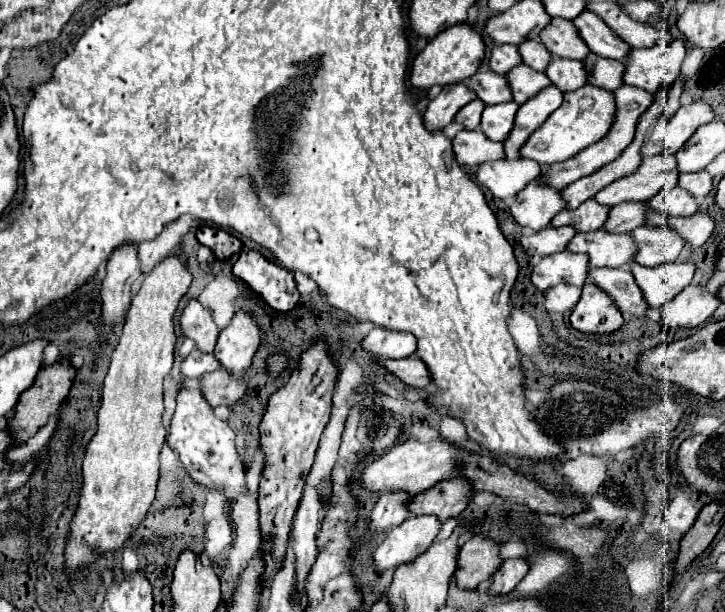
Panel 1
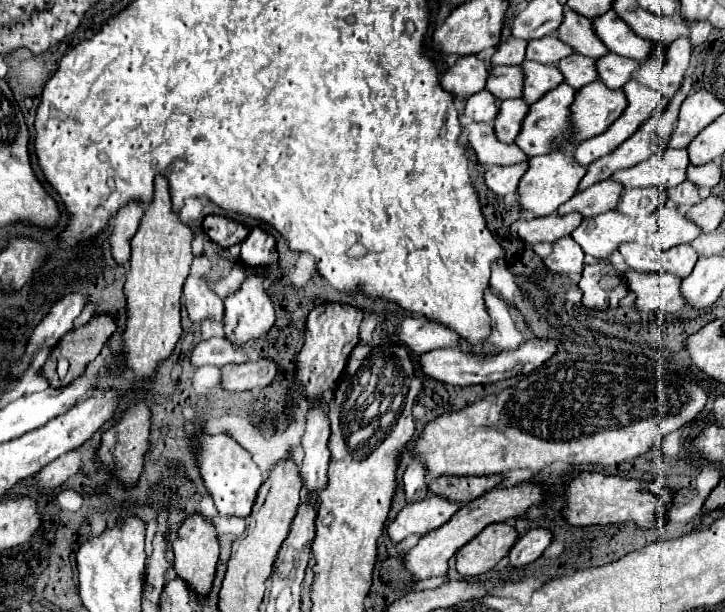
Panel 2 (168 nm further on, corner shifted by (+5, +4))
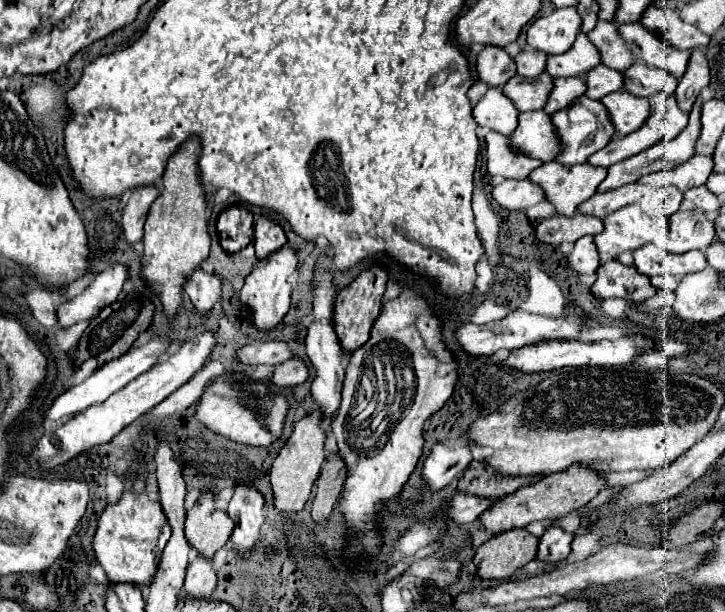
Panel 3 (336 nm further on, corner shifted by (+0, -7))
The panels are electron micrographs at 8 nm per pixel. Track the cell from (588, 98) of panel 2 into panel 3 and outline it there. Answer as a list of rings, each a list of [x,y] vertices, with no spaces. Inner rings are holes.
[[[627,91],[605,95],[601,103],[605,105],[609,119],[619,135],[629,135],[637,131],[649,117],[649,101],[641,97],[633,97]]]

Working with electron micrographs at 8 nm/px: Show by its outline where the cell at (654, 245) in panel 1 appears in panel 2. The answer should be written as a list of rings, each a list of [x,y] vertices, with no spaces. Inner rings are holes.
[[[662,206],[656,210],[656,218],[658,218],[656,244],[660,250],[668,250],[678,244],[688,244],[700,234],[700,228],[684,214],[680,214],[676,208]]]

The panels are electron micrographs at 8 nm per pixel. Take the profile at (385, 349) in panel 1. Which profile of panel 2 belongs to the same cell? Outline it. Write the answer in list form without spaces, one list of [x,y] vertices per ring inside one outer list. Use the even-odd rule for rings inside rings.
[[[404,318],[400,326],[400,340],[416,354],[424,354],[436,348],[456,348],[460,336],[430,318]]]

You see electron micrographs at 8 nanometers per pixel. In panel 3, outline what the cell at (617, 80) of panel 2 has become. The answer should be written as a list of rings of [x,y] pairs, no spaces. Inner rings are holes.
[[[643,63],[631,65],[627,71],[623,71],[623,89],[635,97],[651,97],[659,91],[665,91],[673,95],[677,87],[677,79],[669,75],[663,69],[651,69]]]

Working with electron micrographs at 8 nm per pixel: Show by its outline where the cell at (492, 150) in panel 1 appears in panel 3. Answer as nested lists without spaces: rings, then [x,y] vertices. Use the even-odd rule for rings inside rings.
[[[489,131],[487,137],[487,171],[491,177],[505,179],[527,179],[533,169],[541,163],[537,159],[527,159],[523,153],[515,153],[509,137]]]

